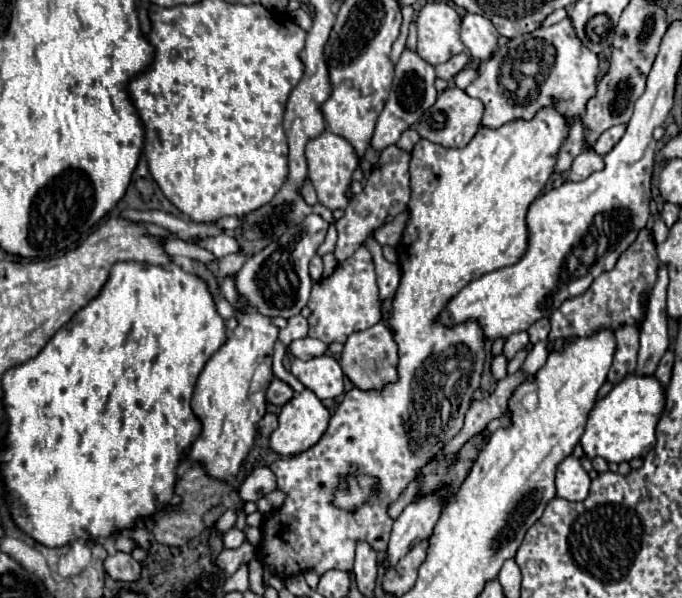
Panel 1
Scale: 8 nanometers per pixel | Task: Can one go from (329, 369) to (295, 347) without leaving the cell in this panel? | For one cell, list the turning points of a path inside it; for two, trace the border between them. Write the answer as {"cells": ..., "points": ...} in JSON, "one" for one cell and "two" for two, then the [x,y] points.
{"cells":"two","points":[[292,357],[300,358],[301,360],[310,360],[316,358],[317,356],[322,356],[323,354],[328,353]]}

